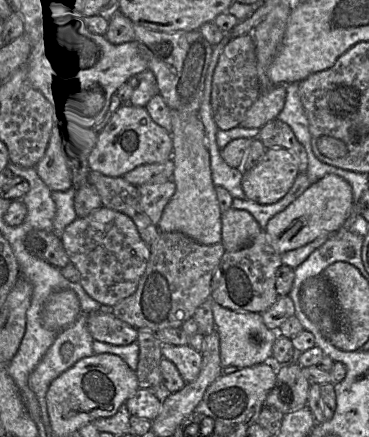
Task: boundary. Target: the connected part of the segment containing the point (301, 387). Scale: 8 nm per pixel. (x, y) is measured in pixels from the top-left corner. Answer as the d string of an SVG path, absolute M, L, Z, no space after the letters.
M295 360L276 366L276 382L266 397L266 406L283 414L307 406L311 383L304 376L302 368Z

